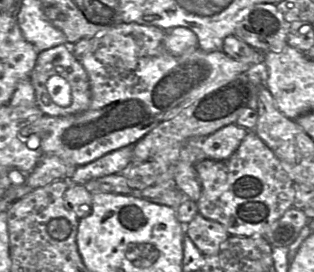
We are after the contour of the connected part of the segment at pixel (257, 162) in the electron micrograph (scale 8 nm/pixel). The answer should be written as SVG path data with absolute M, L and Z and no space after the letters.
M255 130L249 131L239 148L227 159L205 159L196 164L201 180L198 213L221 223L229 235L265 236L267 229L293 207L294 181Z

